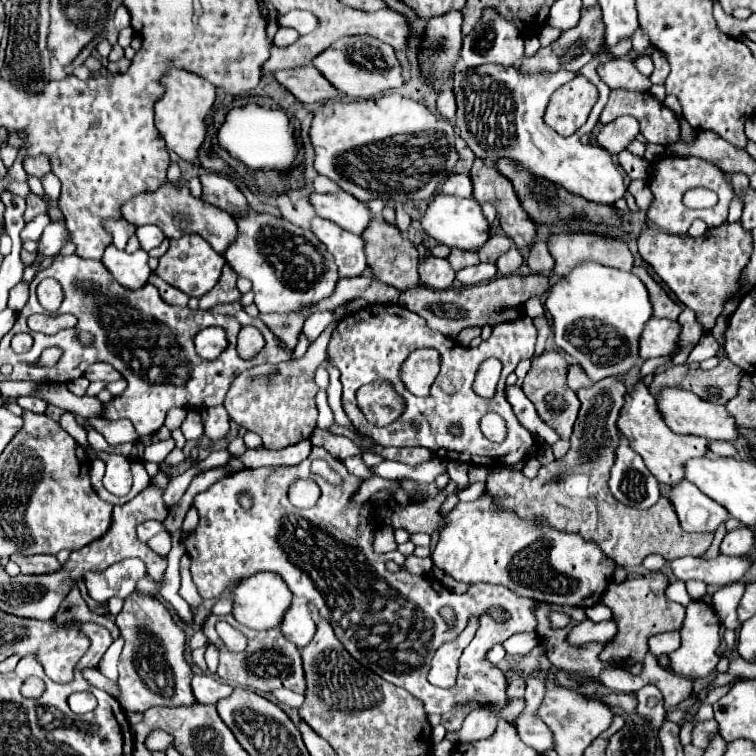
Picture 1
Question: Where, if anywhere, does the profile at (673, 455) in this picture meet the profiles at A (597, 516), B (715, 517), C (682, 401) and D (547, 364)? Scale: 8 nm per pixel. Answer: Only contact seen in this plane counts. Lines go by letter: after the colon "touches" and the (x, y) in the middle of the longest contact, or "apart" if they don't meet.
A: touches (618, 415)
B: touches (673, 484)
C: touches (670, 427)
D: apart

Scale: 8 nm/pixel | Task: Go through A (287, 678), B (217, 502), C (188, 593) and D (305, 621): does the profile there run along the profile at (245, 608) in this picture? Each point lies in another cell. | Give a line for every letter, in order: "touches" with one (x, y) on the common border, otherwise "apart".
A: touches (249, 626)
B: touches (273, 573)
C: apart
D: touches (286, 611)

